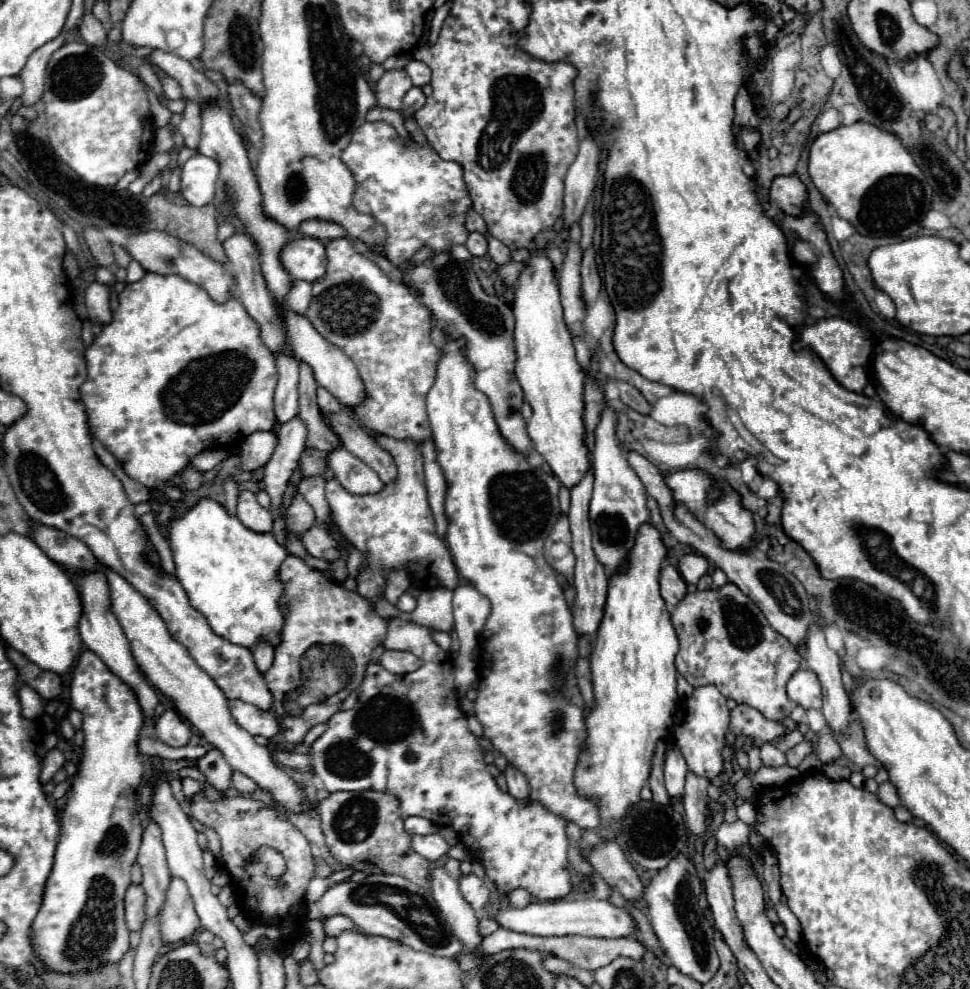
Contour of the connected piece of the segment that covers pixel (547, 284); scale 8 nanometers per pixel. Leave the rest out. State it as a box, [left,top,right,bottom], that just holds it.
[511,255,591,489]

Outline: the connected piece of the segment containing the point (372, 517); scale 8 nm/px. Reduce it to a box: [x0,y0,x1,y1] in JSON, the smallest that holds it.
[325,435,459,607]

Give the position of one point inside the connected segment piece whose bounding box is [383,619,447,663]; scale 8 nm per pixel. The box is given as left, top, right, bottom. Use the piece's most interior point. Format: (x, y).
(404, 635)

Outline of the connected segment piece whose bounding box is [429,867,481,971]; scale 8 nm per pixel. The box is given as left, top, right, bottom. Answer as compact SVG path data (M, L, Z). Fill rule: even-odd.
M435 867L431 869L429 875L431 883L431 895L435 903L439 905L443 917L451 923L453 933L463 941L463 959L461 959L461 969L469 971L471 967L477 965L477 957L471 955L471 951L481 943L481 935L477 931L477 915L471 909L471 905L463 899L459 891L459 881L451 877L445 867Z

